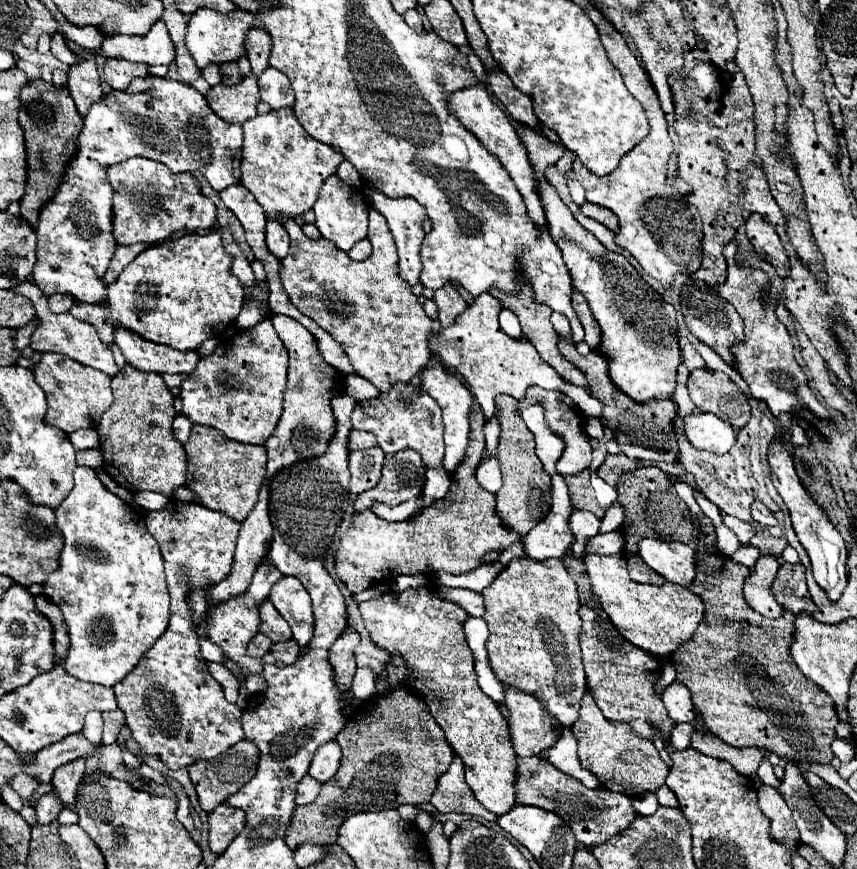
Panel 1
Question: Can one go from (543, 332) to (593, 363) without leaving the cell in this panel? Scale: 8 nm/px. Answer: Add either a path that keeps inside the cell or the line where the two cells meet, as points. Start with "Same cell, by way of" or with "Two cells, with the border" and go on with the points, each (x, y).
Two cells, with the border (559, 337), (558, 346), (560, 354), (585, 374), (589, 387), (592, 389), (592, 395)

